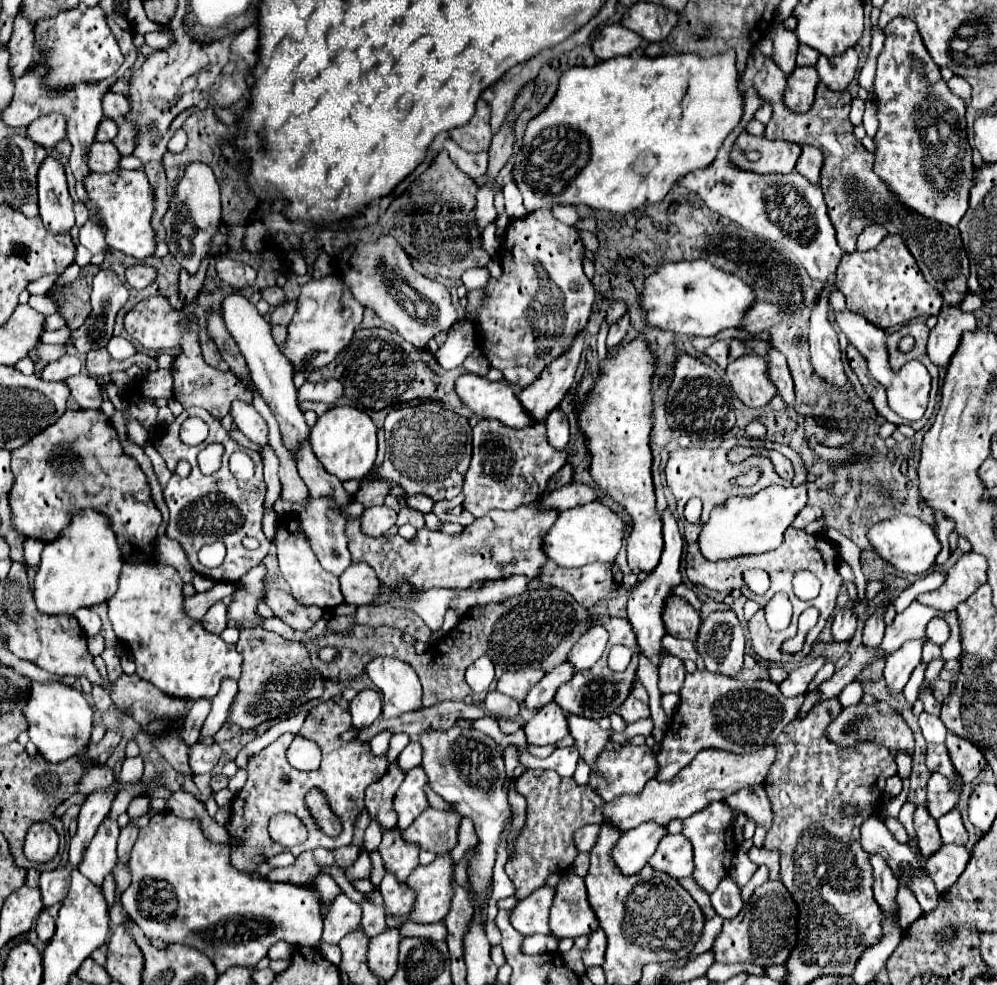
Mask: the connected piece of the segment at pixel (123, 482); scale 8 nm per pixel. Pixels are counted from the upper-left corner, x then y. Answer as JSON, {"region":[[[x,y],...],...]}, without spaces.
{"region":[[[65,410],[65,414],[27,444],[11,452],[15,476],[9,492],[13,528],[41,542],[53,542],[77,510],[95,510],[109,518],[121,556],[129,564],[155,562],[155,538],[161,512],[153,504],[139,464],[119,448],[115,428],[103,412]]]}

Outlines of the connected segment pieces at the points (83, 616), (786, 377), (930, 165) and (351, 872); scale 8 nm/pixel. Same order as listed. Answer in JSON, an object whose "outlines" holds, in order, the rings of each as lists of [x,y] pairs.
{"outlines":[[[[81,608],[79,612],[75,612],[75,618],[79,620],[79,624],[81,624],[81,628],[85,630],[87,636],[99,634],[99,630],[101,630],[101,618],[93,610]]],[[[771,350],[769,354],[769,376],[775,382],[779,396],[785,400],[787,406],[791,406],[795,402],[795,386],[793,386],[793,378],[791,378],[787,360],[777,350]]],[[[905,16],[893,18],[885,26],[885,36],[887,40],[877,58],[877,74],[873,82],[879,120],[873,170],[887,184],[887,190],[903,202],[903,206],[909,206],[909,210],[941,224],[957,226],[969,210],[969,194],[975,186],[975,168],[965,130],[965,102],[947,88],[947,82],[941,78],[939,66],[931,60],[913,20]]],[[[361,848],[357,862],[351,868],[347,868],[347,880],[353,884],[353,882],[369,878],[369,876],[371,876],[371,858],[369,858],[369,852],[365,848]]]]}

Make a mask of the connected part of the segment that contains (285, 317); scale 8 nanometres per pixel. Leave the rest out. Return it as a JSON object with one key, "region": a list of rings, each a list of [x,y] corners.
{"region":[[[297,300],[283,302],[281,306],[273,308],[273,312],[271,312],[271,324],[285,324],[287,326],[289,320],[293,318],[295,310],[297,310]]]}

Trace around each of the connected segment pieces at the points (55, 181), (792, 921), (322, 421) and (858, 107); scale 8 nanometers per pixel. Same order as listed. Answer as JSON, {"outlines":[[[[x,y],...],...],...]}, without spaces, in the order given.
{"outlines":[[[[47,156],[37,172],[39,216],[49,232],[71,230],[75,226],[73,200],[67,190],[65,168],[53,156]]],[[[767,880],[751,894],[749,902],[735,918],[723,920],[723,928],[711,948],[711,952],[715,954],[715,962],[751,962],[759,966],[785,964],[797,944],[797,918],[797,904],[783,882]]],[[[333,406],[311,428],[311,448],[329,474],[343,482],[351,478],[361,480],[371,472],[377,456],[377,428],[363,410],[355,406]]],[[[853,98],[851,114],[849,114],[849,118],[851,118],[851,124],[853,124],[853,126],[859,126],[859,124],[861,124],[861,120],[863,120],[863,104],[865,104],[865,100],[861,100],[861,98]]]]}

